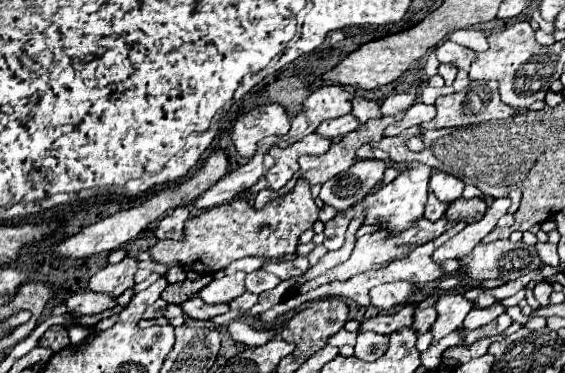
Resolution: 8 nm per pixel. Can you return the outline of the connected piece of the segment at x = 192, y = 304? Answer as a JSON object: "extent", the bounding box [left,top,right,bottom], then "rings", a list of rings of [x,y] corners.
{"extent":[182,298,228,320],"rings":[[[190,298],[182,304],[184,314],[188,314],[194,320],[212,320],[218,314],[228,312],[228,304],[206,304],[200,298]]]}

